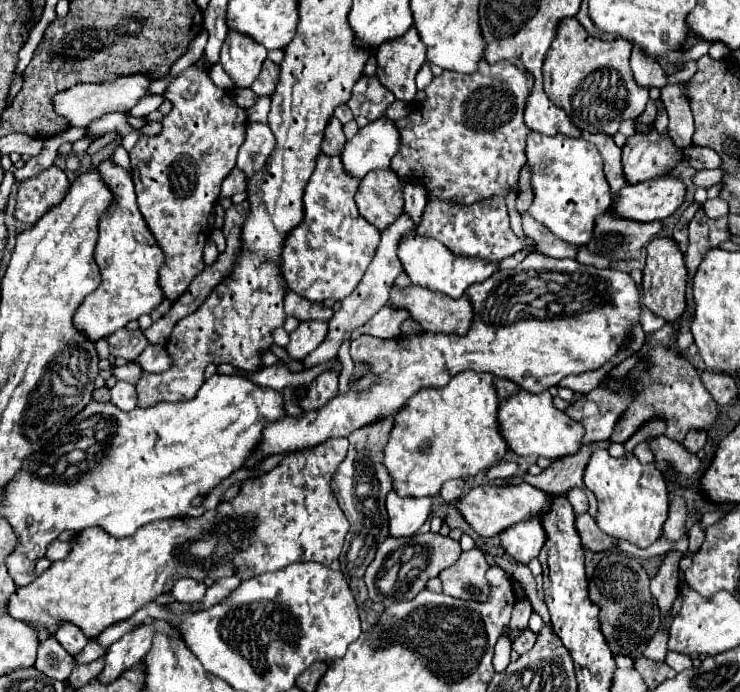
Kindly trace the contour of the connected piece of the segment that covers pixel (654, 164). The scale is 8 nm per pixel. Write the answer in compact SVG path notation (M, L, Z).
M651 128L649 132L635 132L633 138L627 138L627 144L623 146L623 170L629 184L639 184L651 178L671 174L683 160L683 148L675 146L669 134L659 134L655 128Z

